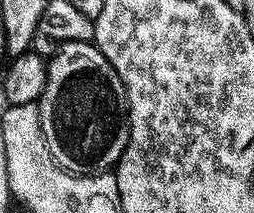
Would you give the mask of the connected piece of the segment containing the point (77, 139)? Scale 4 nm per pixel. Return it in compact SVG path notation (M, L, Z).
M69 42L64 44L61 50L53 58L49 59L48 65L50 67L48 84L44 88L44 96L40 103L40 109L42 112L42 127L46 137L46 147L50 155L53 156L54 163L61 170L66 170L70 174L79 176L93 176L113 171L117 167L118 161L124 156L124 152L128 148L128 140L130 139L130 124L128 121L130 116L130 101L126 99L126 86L120 80L116 68L112 68L112 64L98 51L97 45L94 42Z

